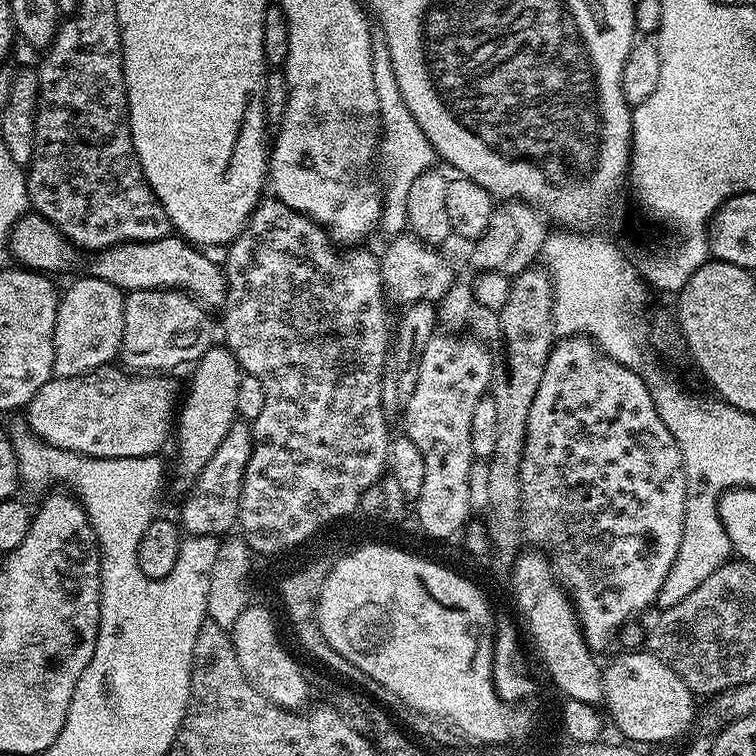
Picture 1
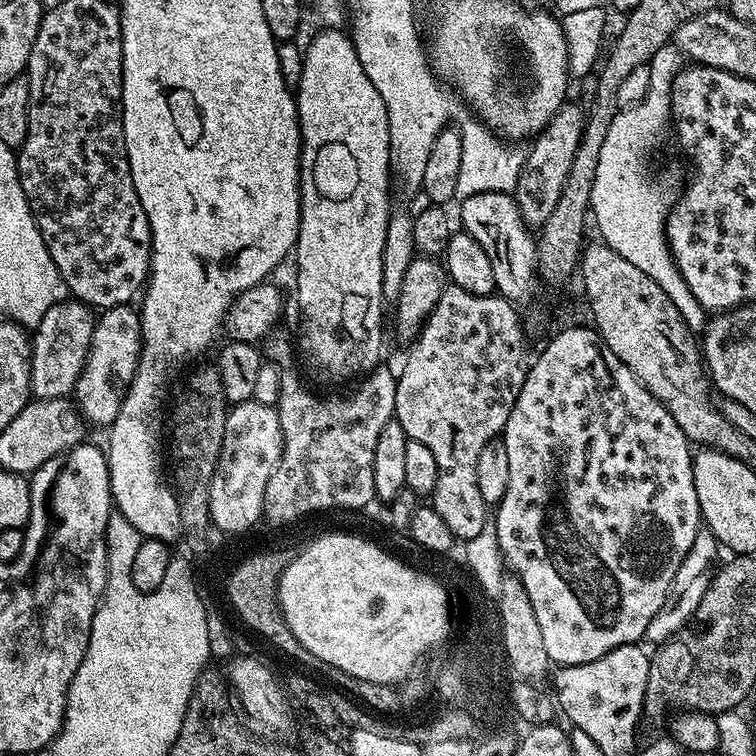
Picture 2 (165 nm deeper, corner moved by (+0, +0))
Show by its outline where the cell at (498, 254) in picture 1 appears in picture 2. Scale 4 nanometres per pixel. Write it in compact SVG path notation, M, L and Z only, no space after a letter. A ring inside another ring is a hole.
M566 102L554 114L554 118L550 118L550 122L540 131L539 136L531 141L532 149L527 149L514 193L516 205L525 224L542 226L546 218L550 218L554 206L558 206L558 198L562 198L562 186L566 186L566 174L570 174L574 154L578 154L580 135L584 133L585 123L585 109L580 109L572 102Z

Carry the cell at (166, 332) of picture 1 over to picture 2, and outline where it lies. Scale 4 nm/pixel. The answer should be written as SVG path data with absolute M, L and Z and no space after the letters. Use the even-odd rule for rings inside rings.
M119 304L103 309L95 317L92 348L88 351L74 393L74 403L89 425L111 426L114 418L118 418L118 410L136 373L140 361L140 318L130 309L128 304Z

